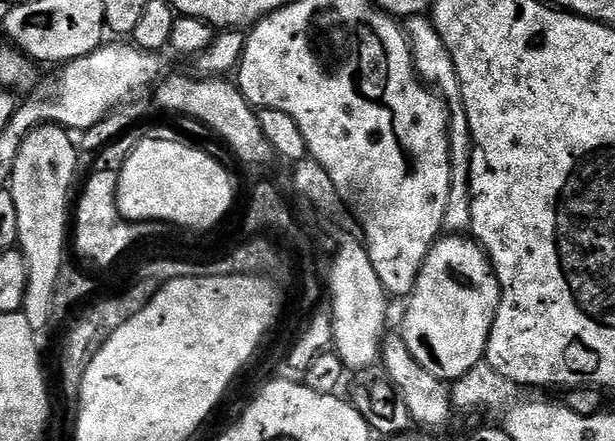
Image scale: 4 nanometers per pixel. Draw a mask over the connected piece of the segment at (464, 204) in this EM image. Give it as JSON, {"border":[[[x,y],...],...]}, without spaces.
{"border":[[[428,16],[406,17],[403,21],[405,38],[409,41],[409,47],[413,52],[413,66],[417,69],[417,76],[440,93],[445,104],[449,107],[449,150],[451,151],[451,199],[447,199],[447,215],[443,215],[445,224],[444,232],[449,235],[465,235],[470,232],[473,224],[473,198],[471,196],[471,174],[473,172],[473,130],[467,123],[467,111],[463,86],[457,78],[457,62],[451,59],[449,46],[443,43],[441,30],[435,28]]]}

